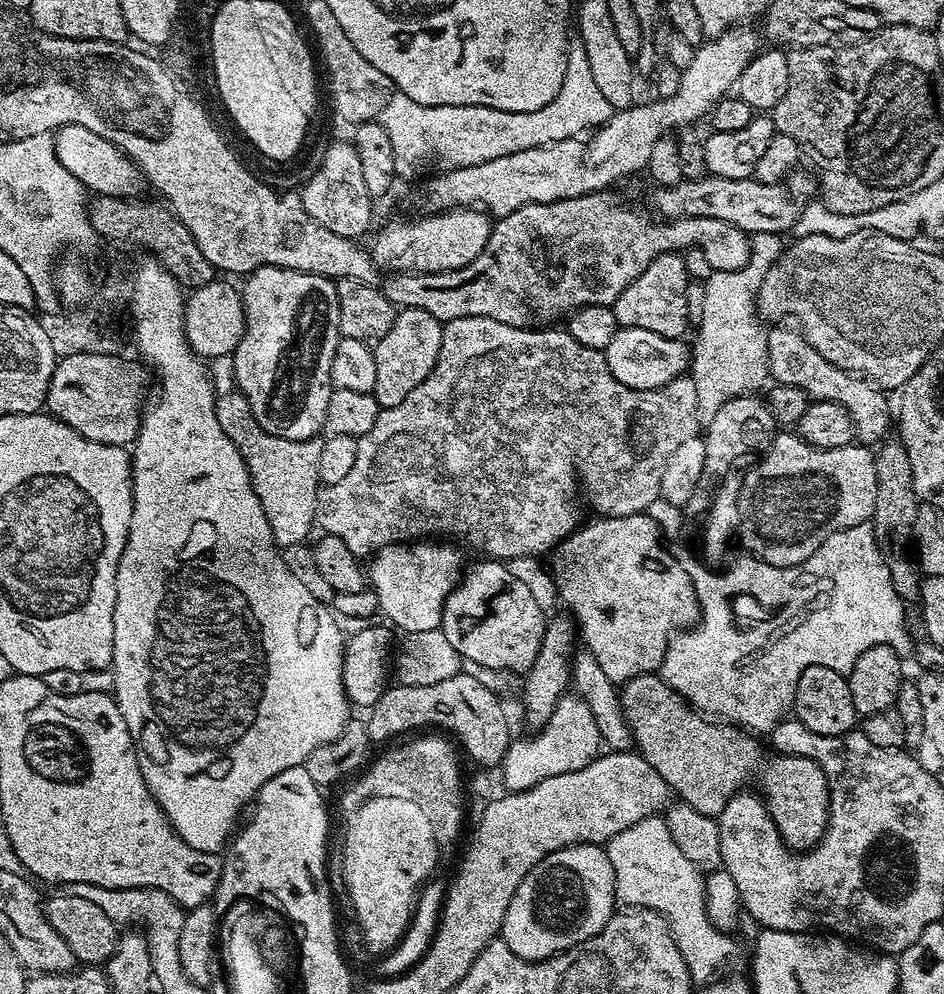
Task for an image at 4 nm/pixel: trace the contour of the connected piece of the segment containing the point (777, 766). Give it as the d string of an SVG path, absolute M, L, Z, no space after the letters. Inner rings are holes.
M649 674L630 678L619 689L622 710L626 714L626 722L632 731L632 742L635 751L640 753L662 778L672 787L673 793L683 803L694 806L698 814L719 817L720 812L751 780L760 783L759 795L762 797L766 811L772 817L774 826L778 830L783 847L788 850L807 850L819 844L824 831L828 829L828 779L822 766L816 760L805 756L786 756L772 754L767 760L764 748L759 744L753 733L727 722L717 722L702 712L696 711L688 701L683 700L665 680L659 675Z

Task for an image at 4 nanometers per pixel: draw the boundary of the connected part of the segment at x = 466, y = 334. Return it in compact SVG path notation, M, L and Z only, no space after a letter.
M467 316L466 318L454 318L444 324L442 330L442 350L438 350L438 362L434 366L432 373L425 378L421 384L414 386L414 390L410 390L410 394L406 394L406 398L402 398L402 402L398 402L398 406L386 408L378 414L378 422L374 422L374 427L364 436L359 437L357 442L357 458L354 459L354 466L350 472L340 482L333 484L324 484L320 492L316 496L316 524L324 527L323 531L327 535L334 538L342 538L342 542L346 542L346 547L352 553L361 558L371 557L380 548L385 548L391 544L399 544L401 542L416 542L421 539L420 536L425 532L428 538L444 538L440 536L449 536L452 540L461 540L464 544L469 544L472 548L477 548L480 552L485 552L485 557L501 562L512 562L515 556L540 556L551 553L560 541L571 536L578 527L578 519L576 520L576 508L572 505L572 471L576 471L578 479L584 483L584 488L589 492L588 500L597 508L600 516L632 516L635 512L647 513L650 502L654 502L661 495L660 479L664 476L664 466L668 459L674 454L674 450L678 450L678 446L682 446L682 442L686 442L690 438L698 435L702 428L702 417L700 415L700 407L698 406L698 390L694 390L694 382L691 375L685 374L674 378L668 385L662 386L660 389L642 390L636 392L628 386L624 386L614 378L614 374L610 372L604 360L604 353L594 350L590 346L582 346L582 342L574 339L567 330L556 329L556 326L544 326L537 330L535 327L515 328L514 326L506 326L502 322L494 322L494 318L478 318L477 316Z

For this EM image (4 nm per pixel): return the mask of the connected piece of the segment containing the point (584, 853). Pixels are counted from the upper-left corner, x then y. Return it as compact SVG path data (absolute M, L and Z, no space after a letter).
M571 844L569 848L542 858L542 862L538 862L538 866L534 866L530 874L522 878L522 886L518 886L514 898L510 898L504 925L500 927L500 936L506 946L510 946L514 954L518 954L518 958L530 961L549 960L559 952L567 952L574 945L594 938L604 929L617 908L614 866L610 866L607 851L598 844Z

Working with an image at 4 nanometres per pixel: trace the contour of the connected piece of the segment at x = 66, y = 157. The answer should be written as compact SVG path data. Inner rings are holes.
M67 124L59 129L54 136L56 153L62 166L84 184L89 193L96 196L119 196L136 198L141 195L142 173L136 163L120 149L117 144L111 144L102 134L94 134L94 130L86 130L86 126Z

